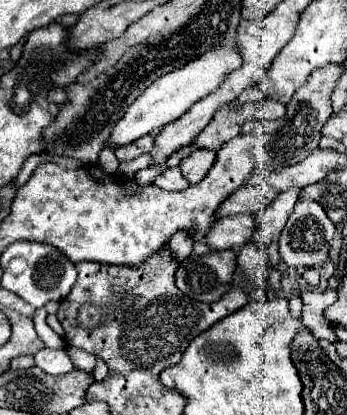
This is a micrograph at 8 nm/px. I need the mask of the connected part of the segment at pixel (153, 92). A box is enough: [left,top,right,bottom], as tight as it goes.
[110,46,242,146]

